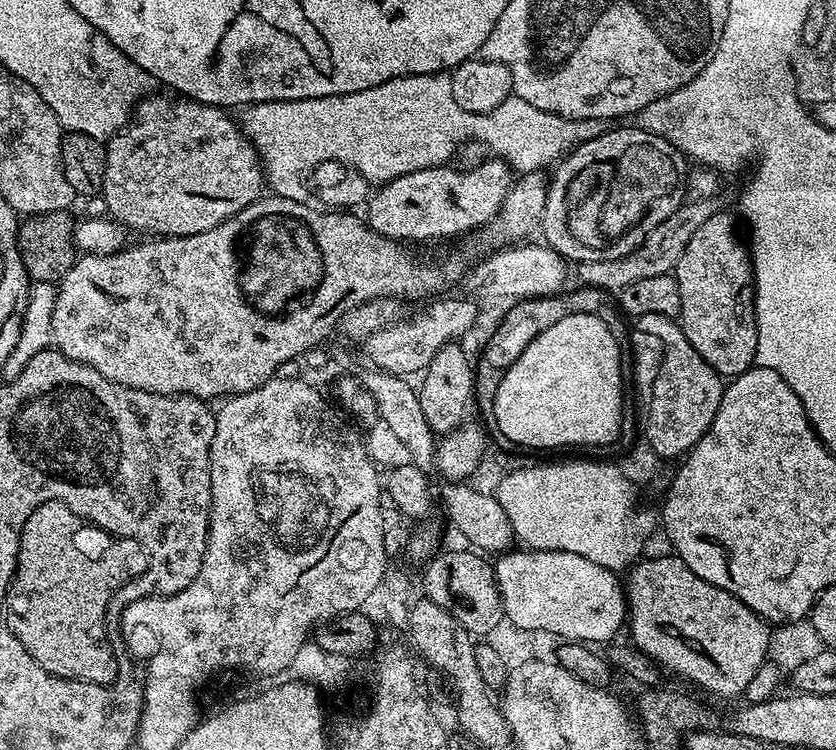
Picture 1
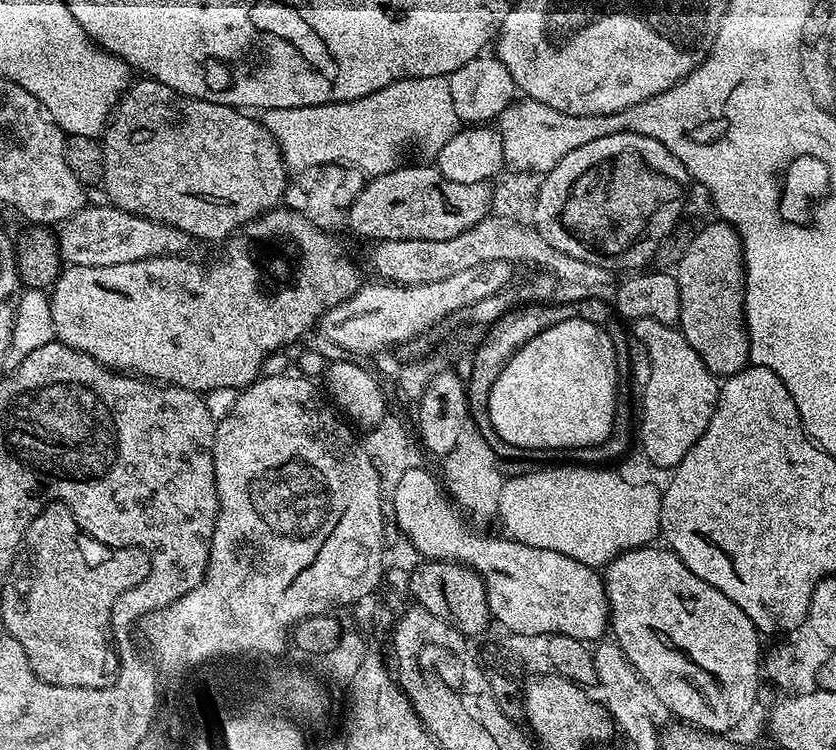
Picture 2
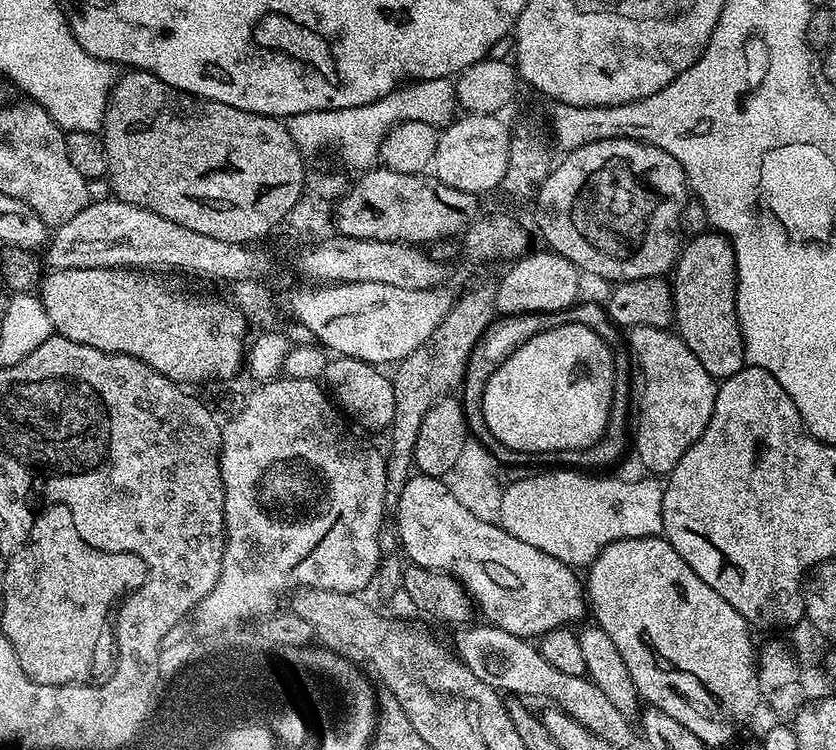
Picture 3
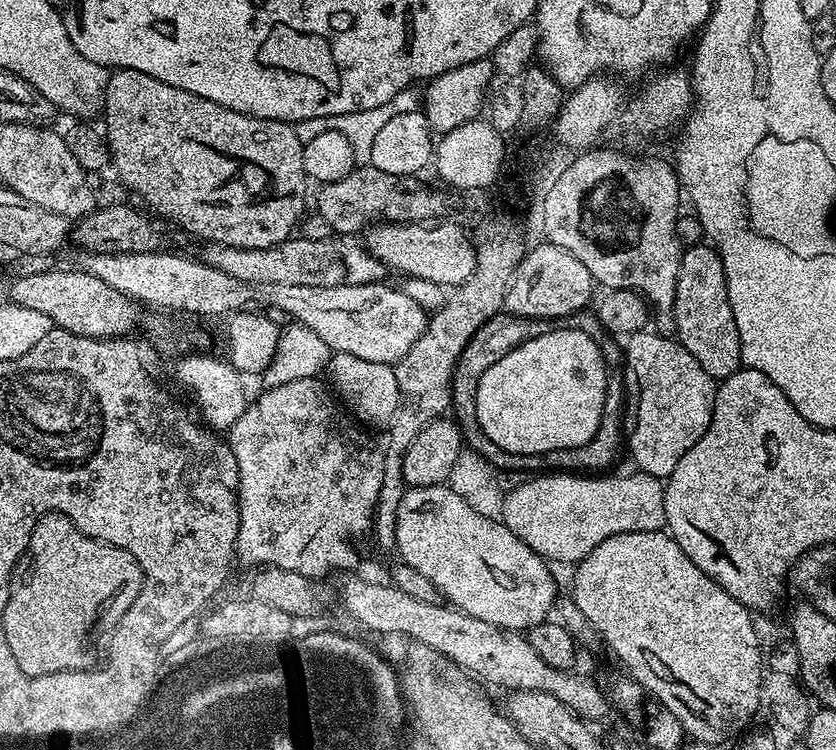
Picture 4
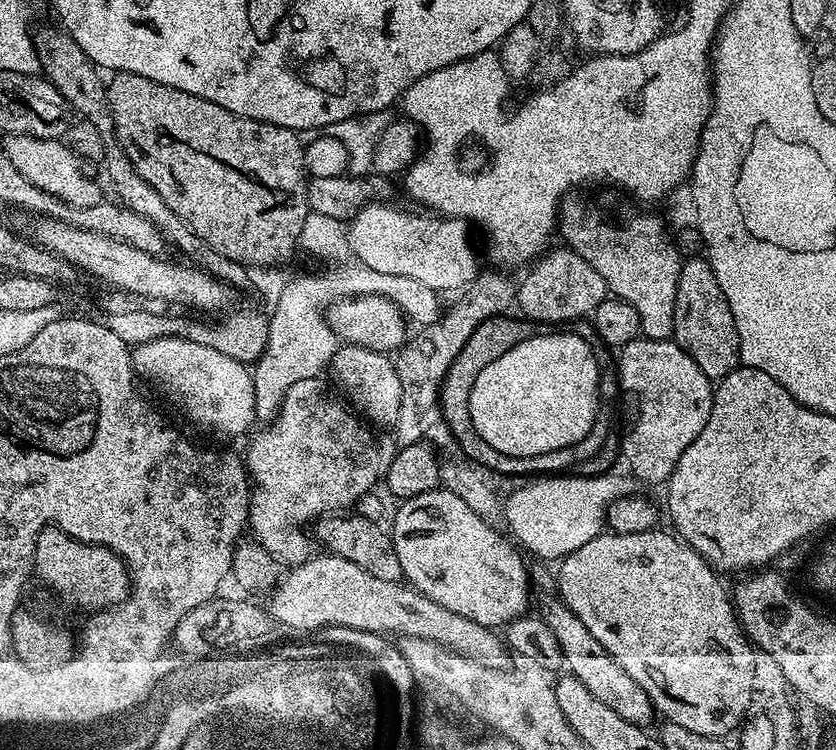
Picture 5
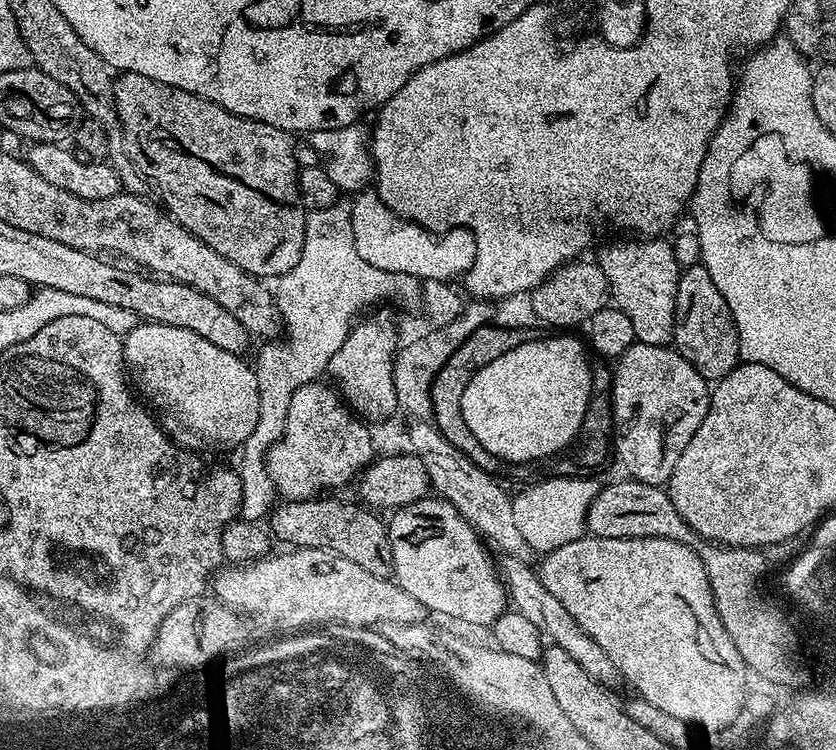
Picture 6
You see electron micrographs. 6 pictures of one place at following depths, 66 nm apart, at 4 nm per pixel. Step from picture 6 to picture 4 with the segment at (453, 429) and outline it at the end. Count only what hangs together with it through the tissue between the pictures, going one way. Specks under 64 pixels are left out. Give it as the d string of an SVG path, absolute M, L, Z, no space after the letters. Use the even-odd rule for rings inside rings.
M462 350L461 354L458 355L457 364L453 370L452 405L450 412L455 419L456 425L460 428L461 441L471 451L476 452L501 473L596 474L601 470L611 469L608 467L615 462L620 448L622 452L622 441L626 436L626 424L624 428L626 404L616 404L616 400L612 400L612 388L608 386L606 386L606 398L602 406L602 418L598 422L598 430L594 434L594 438L590 438L590 442L586 442L582 446L555 448L554 450L545 452L543 456L523 456L522 454L514 454L510 450L500 452L502 446L490 442L490 438L486 438L486 430L482 430L482 426L478 422L478 398L472 396L472 388L478 390L478 382L482 382L482 374L486 374L485 368L480 368L480 372L476 372L476 368L472 368L472 364L468 364L468 352ZM599 468L604 469L599 470Z

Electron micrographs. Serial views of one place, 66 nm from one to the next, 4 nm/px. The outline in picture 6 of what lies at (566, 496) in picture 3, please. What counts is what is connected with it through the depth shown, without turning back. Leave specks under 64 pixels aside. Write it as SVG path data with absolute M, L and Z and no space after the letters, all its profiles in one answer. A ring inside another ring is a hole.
M556 476L553 480L540 480L511 497L515 525L526 542L537 554L547 554L574 542L585 535L588 511L601 485L592 480L579 480L576 476Z

